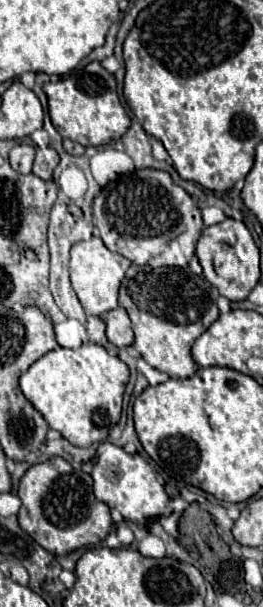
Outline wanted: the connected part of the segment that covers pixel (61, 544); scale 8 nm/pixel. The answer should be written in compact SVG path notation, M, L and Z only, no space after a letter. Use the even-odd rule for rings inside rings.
M60 457L30 467L20 479L18 495L22 499L22 507L18 513L20 527L42 549L58 557L88 545L96 545L110 533L110 509L102 501L96 503L92 493L92 477L80 469L74 469Z

